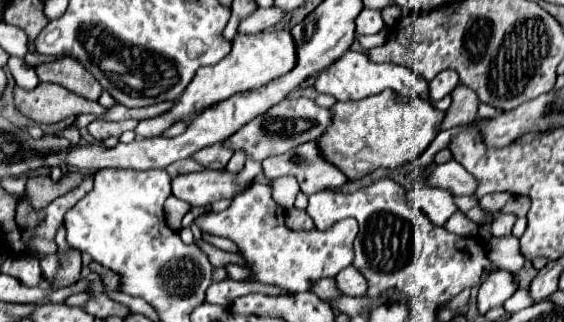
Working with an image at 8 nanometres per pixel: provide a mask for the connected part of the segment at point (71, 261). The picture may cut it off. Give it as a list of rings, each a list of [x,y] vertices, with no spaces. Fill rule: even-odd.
[[[69,251],[67,255],[61,255],[61,271],[57,273],[55,281],[51,281],[53,287],[65,287],[75,281],[79,281],[81,273],[81,253],[79,251]]]

